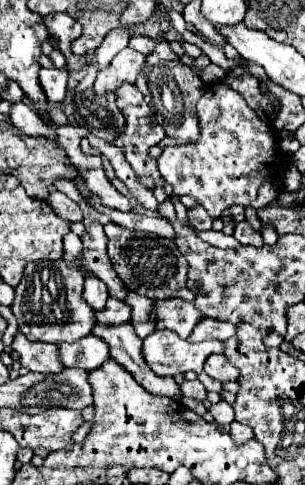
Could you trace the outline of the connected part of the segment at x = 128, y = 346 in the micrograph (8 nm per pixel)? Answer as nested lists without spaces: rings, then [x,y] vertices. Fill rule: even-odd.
[[[130,322],[118,326],[96,324],[92,334],[108,342],[110,358],[128,370],[144,390],[150,394],[180,398],[180,386],[174,382],[174,378],[160,378],[158,374],[150,372],[150,366],[142,358],[142,340],[136,336]]]

